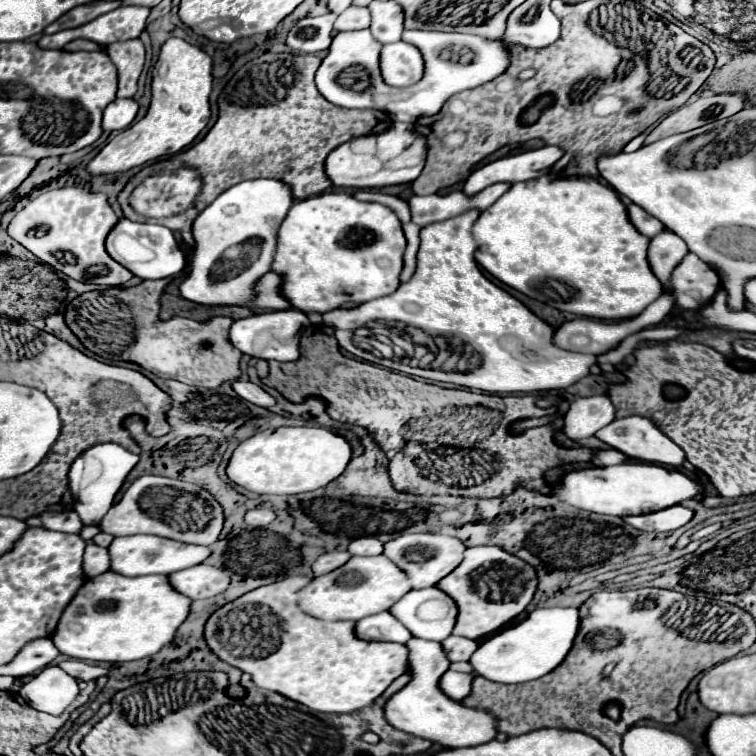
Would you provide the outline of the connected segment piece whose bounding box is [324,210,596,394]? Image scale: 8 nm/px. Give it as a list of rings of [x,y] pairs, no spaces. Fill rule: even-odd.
[[[478,212],[456,216],[438,224],[424,226],[420,232],[422,244],[418,250],[418,268],[414,276],[402,284],[396,292],[364,302],[352,310],[332,310],[324,314],[324,324],[334,328],[338,344],[360,360],[382,364],[408,376],[420,376],[430,382],[454,384],[468,390],[480,390],[488,394],[518,394],[518,392],[542,392],[562,390],[572,386],[590,374],[590,366],[596,362],[592,354],[576,354],[556,348],[552,340],[552,326],[530,312],[520,300],[506,290],[492,284],[474,260],[478,248],[470,234]],[[370,320],[396,320],[430,335],[458,336],[480,354],[478,369],[460,372],[445,372],[439,369],[412,367],[402,361],[378,358],[352,344],[352,332]]]

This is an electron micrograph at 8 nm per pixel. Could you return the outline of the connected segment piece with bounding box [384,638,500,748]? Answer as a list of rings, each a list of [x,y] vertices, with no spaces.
[[[410,638],[406,646],[410,650],[410,682],[386,700],[384,720],[394,730],[408,732],[410,736],[428,740],[442,748],[470,748],[496,740],[500,732],[496,714],[490,710],[468,708],[440,690],[438,682],[450,665],[448,658],[444,658],[440,642]]]

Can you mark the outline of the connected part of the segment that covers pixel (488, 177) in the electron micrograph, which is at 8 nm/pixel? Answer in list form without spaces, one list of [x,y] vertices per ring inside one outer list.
[[[544,146],[538,150],[530,150],[516,156],[506,156],[496,162],[484,164],[482,168],[474,170],[470,178],[464,184],[466,194],[476,194],[482,188],[496,184],[496,182],[522,182],[532,180],[544,174],[546,168],[550,168],[556,160],[562,158],[562,150],[558,146]]]

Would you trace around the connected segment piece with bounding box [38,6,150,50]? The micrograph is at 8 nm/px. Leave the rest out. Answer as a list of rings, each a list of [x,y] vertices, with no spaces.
[[[120,6],[104,16],[98,16],[96,20],[84,26],[62,30],[52,36],[42,36],[38,44],[42,48],[60,50],[76,38],[88,38],[98,42],[100,46],[108,46],[118,40],[132,40],[132,38],[138,38],[140,32],[146,28],[148,14],[150,14],[150,8],[146,6]]]

